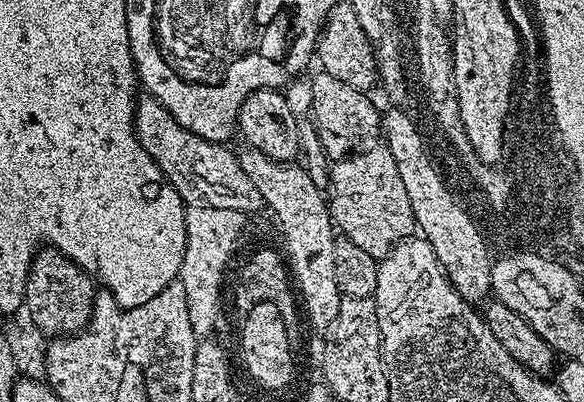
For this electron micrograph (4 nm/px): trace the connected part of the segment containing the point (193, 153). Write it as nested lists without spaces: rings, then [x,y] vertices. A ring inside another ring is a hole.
[[[144,96],[137,101],[134,130],[141,146],[156,160],[187,207],[232,208],[247,216],[253,215],[253,210],[263,209],[263,197],[240,167],[237,155],[223,143],[204,140],[188,131],[156,99]]]

